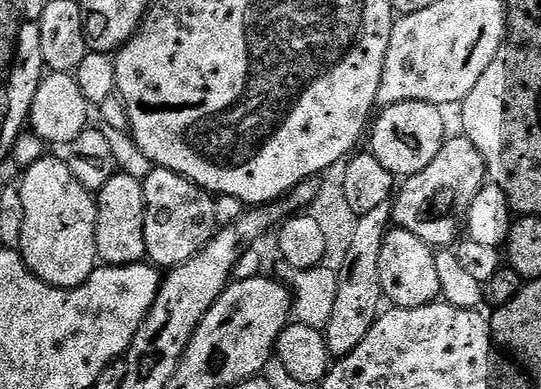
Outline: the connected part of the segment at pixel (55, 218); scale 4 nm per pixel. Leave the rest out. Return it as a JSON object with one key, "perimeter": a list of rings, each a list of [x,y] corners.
{"perimeter":[[[52,154],[45,155],[43,160],[34,162],[23,169],[24,176],[18,181],[24,221],[22,222],[22,238],[19,253],[26,266],[42,282],[55,288],[77,288],[90,278],[90,274],[98,267],[96,254],[96,202],[91,191],[88,191],[74,178],[67,163],[63,159],[55,160]]]}

